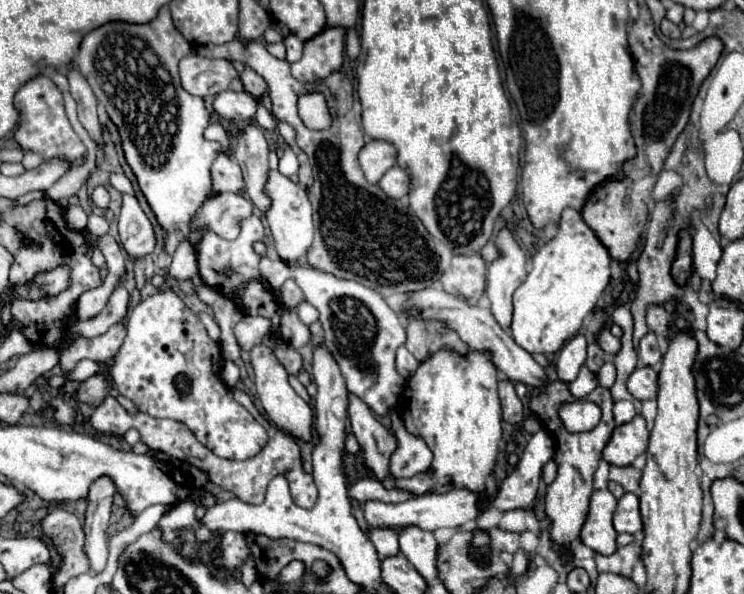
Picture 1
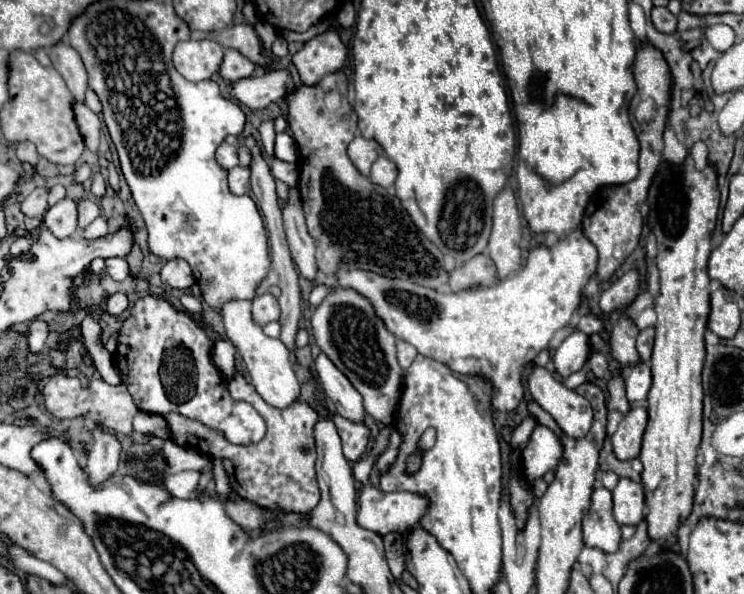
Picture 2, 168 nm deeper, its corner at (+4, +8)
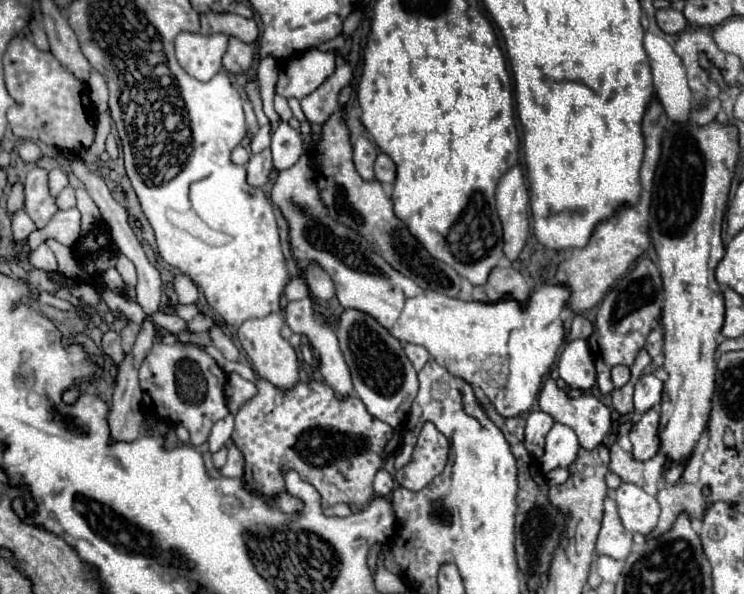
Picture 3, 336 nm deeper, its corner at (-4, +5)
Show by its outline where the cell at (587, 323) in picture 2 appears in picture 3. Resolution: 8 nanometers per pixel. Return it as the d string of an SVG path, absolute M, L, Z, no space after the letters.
M575 315L573 323L571 323L571 331L567 335L567 343L575 341L575 339L589 339L593 329L595 329L595 325L589 319L585 319L583 315Z

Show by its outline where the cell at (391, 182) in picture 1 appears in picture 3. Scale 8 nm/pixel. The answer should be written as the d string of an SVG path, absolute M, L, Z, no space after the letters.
M379 153L379 159L375 161L375 179L379 183L395 183L397 179L397 167L393 159L385 153Z

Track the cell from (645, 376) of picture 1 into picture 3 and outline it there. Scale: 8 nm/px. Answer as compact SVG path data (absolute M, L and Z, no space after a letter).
M643 375L635 385L635 413L645 413L661 401L663 383L653 375Z

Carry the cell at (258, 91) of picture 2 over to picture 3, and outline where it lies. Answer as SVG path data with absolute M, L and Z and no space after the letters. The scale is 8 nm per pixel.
M309 49L293 55L279 73L279 81L275 85L277 95L285 99L303 99L311 91L315 91L335 69L335 53L333 51L317 51Z

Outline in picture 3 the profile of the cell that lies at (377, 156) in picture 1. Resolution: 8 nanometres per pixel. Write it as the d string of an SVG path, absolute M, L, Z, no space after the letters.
M359 137L353 145L353 161L355 161L355 167L359 171L359 175L367 181L375 179L373 175L373 163L379 155L379 149L367 139L367 137Z

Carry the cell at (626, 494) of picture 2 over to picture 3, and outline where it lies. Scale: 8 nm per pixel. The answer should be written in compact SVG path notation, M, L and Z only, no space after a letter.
M621 483L615 491L615 501L619 507L619 517L623 527L633 533L651 533L657 525L659 505L657 499L647 495L643 487L633 483Z

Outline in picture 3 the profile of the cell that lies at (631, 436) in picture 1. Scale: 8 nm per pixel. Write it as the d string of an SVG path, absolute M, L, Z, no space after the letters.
M649 409L647 413L641 415L637 423L633 423L629 431L629 439L633 443L633 459L635 461L647 461L659 451L659 437L657 437L657 427L659 427L659 413L655 409Z

